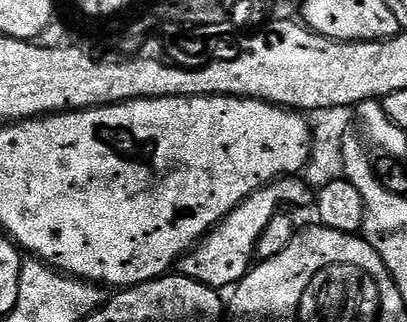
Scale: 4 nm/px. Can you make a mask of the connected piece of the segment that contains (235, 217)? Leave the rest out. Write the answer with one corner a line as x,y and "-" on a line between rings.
260,195
251,198
246,205
248,213
231,213
219,225
215,225
209,233
205,233
204,240
191,253
180,258
179,272
217,291
239,285
240,280
248,274
254,264
258,239
262,239
266,227
270,227
270,219
274,219
274,215
282,209
282,205
276,201
264,206
262,198
263,196

